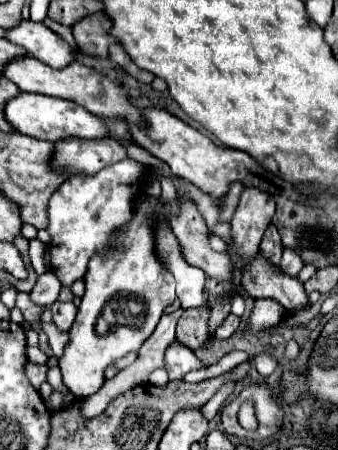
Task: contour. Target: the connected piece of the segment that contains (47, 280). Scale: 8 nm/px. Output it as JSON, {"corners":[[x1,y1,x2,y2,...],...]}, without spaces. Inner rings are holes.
{"corners":[[48,271,48,275,40,275,30,297,36,305,44,307,44,305,52,305,58,295,60,295,60,289,62,289,62,283,56,279,56,275,52,271]]}

